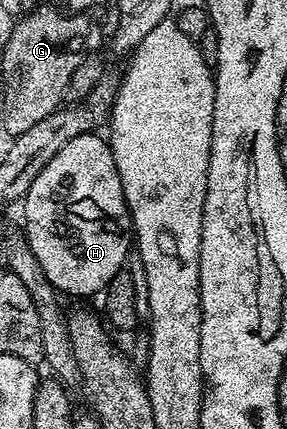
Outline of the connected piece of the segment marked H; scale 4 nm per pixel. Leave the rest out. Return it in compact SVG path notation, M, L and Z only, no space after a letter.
M95 132L73 136L73 140L69 140L69 144L65 144L65 148L61 148L61 152L37 172L37 180L33 180L27 197L21 202L23 222L27 225L25 241L45 277L63 296L76 294L79 298L87 298L90 294L102 295L109 280L124 269L126 256L133 250L131 213L127 211L121 176L113 160L110 141L99 136Z

